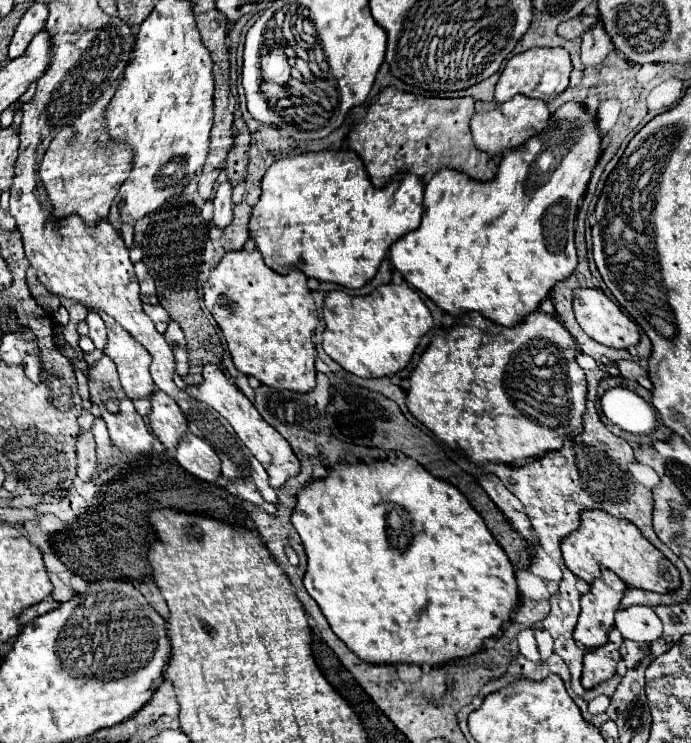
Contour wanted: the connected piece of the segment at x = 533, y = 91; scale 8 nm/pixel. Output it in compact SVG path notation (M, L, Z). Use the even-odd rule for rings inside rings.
M532 48L528 52L516 54L508 60L504 72L500 74L494 92L494 102L502 104L514 98L516 94L548 102L568 88L570 72L572 72L572 62L570 62L570 54L564 48Z

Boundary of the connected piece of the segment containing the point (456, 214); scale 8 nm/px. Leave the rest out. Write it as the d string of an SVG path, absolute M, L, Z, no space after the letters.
M566 102L552 118L550 124L544 132L540 132L538 136L530 138L524 146L520 146L518 150L508 150L502 154L502 162L498 166L498 174L492 182L478 182L468 178L466 174L460 174L458 170L452 168L442 168L438 170L432 180L426 184L424 188L424 214L422 214L422 224L418 230L406 234L404 238L400 238L392 248L390 248L390 262L394 266L394 270L398 270L402 274L402 278L414 286L416 290L420 290L422 294L426 294L438 308L442 308L444 312L452 314L452 316L464 316L468 312L480 312L484 318L488 318L494 324L500 326L516 326L518 322L524 322L524 318L532 312L536 312L536 308L540 306L540 302L544 298L548 298L548 294L552 292L552 288L562 282L564 278L570 278L572 272L576 270L576 248L574 248L574 220L578 214L578 202L580 196L586 192L586 186L590 182L592 170L598 164L600 158L600 148L602 148L602 136L596 124L594 114L576 104L576 102Z

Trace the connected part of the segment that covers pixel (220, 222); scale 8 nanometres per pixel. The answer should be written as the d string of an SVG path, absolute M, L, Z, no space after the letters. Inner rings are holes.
M222 182L218 184L216 192L214 192L214 198L212 198L212 204L214 204L214 214L212 214L212 222L216 228L226 228L230 222L232 222L232 184L230 182Z

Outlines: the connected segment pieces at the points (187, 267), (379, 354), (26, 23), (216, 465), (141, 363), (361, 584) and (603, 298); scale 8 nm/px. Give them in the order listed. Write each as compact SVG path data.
M196 190L186 192L186 196L182 198L178 194L172 202L166 202L164 208L150 214L150 226L142 240L144 250L142 260L148 266L150 274L154 276L158 302L160 306L164 306L170 318L178 322L178 326L186 336L186 348L190 360L190 372L182 376L186 384L198 384L202 380L202 366L220 364L222 360L222 342L216 334L216 328L204 316L200 298L196 294L196 278L204 266L204 250L210 234L210 222L204 216L204 208L206 202L198 196Z
M386 284L380 286L370 296L348 296L342 290L334 290L324 300L324 334L322 334L322 346L324 352L338 362L346 372L352 372L362 378L382 378L392 376L408 366L416 346L420 344L422 336L434 326L432 314L418 296L416 290L412 290L408 284Z
M32 4L28 8L28 12L22 16L22 20L16 28L16 34L10 42L10 48L8 48L10 60L14 60L26 52L30 40L44 28L46 18L48 18L48 6L46 4Z
M186 432L178 442L176 460L186 472L206 482L214 482L220 476L220 458L216 456L216 450L192 432Z
M98 312L108 328L108 344L104 348L104 354L114 360L118 366L120 382L126 394L136 398L150 398L154 392L154 380L150 376L150 354L148 350L136 342L114 318L110 318L104 312Z
M398 458L396 462L380 460L376 466L336 464L330 470L328 478L314 480L300 490L298 504L292 514L292 524L298 530L306 556L308 556L308 570L304 576L304 586L306 586L308 594L320 606L332 632L336 632L336 636L344 644L348 644L348 648L362 662L366 660L368 664L416 664L416 666L428 664L428 666L436 668L436 666L442 666L456 658L468 658L468 656L480 652L486 638L492 638L500 632L502 624L510 620L512 610L520 602L516 576L514 576L514 568L508 560L508 554L492 538L482 516L470 506L470 502L462 496L462 492L458 488L434 478L428 470L424 470L412 458Z
M576 290L574 314L582 330L604 346L630 348L640 342L638 326L602 290Z

